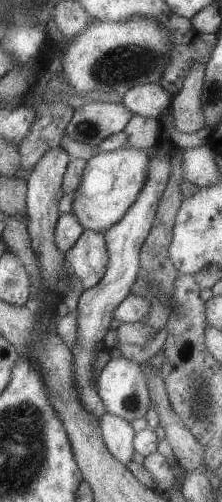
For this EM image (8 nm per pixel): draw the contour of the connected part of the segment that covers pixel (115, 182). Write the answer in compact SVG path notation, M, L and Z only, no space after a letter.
M122 147L114 151L100 152L86 161L82 171L82 181L74 192L71 213L84 229L104 232L120 218L136 201L138 193L144 187L146 171L150 165L150 153L146 149Z

